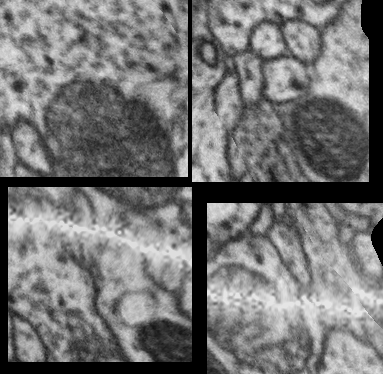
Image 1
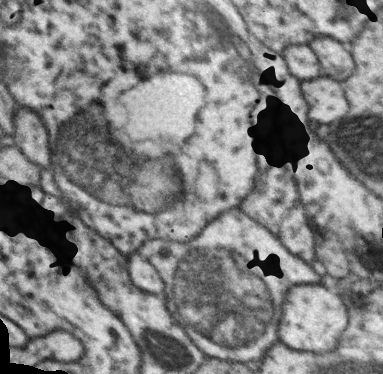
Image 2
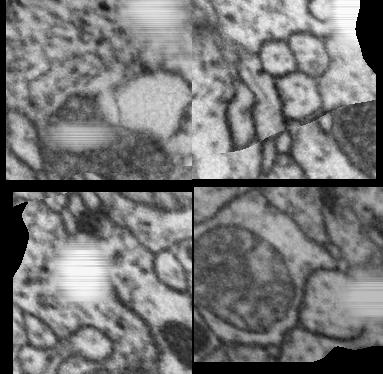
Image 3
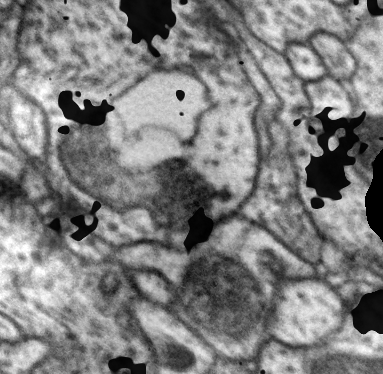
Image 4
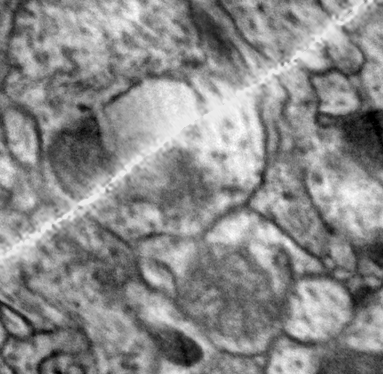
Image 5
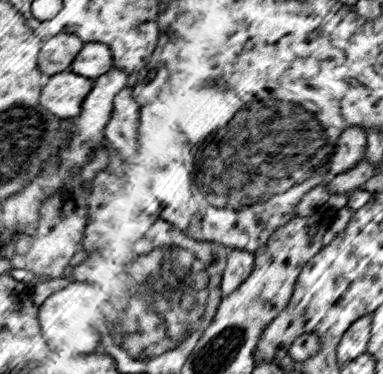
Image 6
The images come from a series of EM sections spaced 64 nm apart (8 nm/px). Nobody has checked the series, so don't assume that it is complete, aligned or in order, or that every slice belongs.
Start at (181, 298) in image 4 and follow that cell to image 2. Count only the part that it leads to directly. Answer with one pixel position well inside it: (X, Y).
(234, 258)

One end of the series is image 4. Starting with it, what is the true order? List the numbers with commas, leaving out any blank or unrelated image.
4, 5, 2, 3, 6, 1

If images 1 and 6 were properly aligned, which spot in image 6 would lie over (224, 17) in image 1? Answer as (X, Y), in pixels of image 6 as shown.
(140, 42)

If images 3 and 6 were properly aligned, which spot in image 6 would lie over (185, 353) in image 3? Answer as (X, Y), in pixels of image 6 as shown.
(221, 362)

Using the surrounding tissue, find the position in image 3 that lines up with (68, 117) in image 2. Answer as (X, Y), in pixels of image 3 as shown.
(58, 114)

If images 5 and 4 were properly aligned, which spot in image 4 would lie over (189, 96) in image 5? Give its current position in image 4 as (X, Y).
(196, 89)

